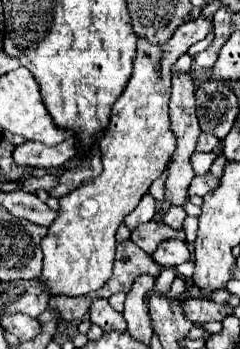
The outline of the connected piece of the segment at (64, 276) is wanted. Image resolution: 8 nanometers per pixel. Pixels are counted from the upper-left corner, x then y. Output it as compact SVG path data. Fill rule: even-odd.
M198 18L184 22L170 40L158 46L144 36L138 38L138 56L132 78L112 106L108 132L100 138L104 170L98 178L84 182L68 196L60 198L56 222L42 242L44 266L38 282L52 296L84 296L112 276L116 240L114 234L124 216L136 208L150 184L164 172L176 150L176 134L170 126L170 74L176 60L212 30L212 22Z

